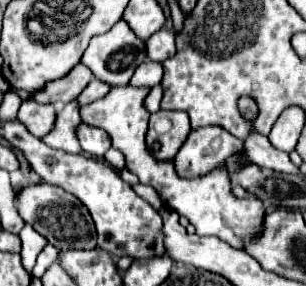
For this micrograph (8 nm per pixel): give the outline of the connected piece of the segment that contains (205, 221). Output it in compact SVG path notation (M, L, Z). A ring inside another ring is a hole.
M133 85L115 87L103 99L83 105L81 121L85 121L87 125L105 129L111 135L113 147L125 155L127 169L135 171L141 183L151 185L169 209L177 211L179 215L185 215L189 219L189 223L195 225L197 235L215 235L215 237L223 239L225 243L233 245L235 249L243 249L245 239L259 233L259 229L261 229L263 215L265 215L261 201L256 197L239 198L233 195L225 163L221 163L219 169L213 169L201 177L183 179L177 175L173 159L157 161L145 145L149 111L145 109L143 101L147 95L149 95L149 87L133 87Z

